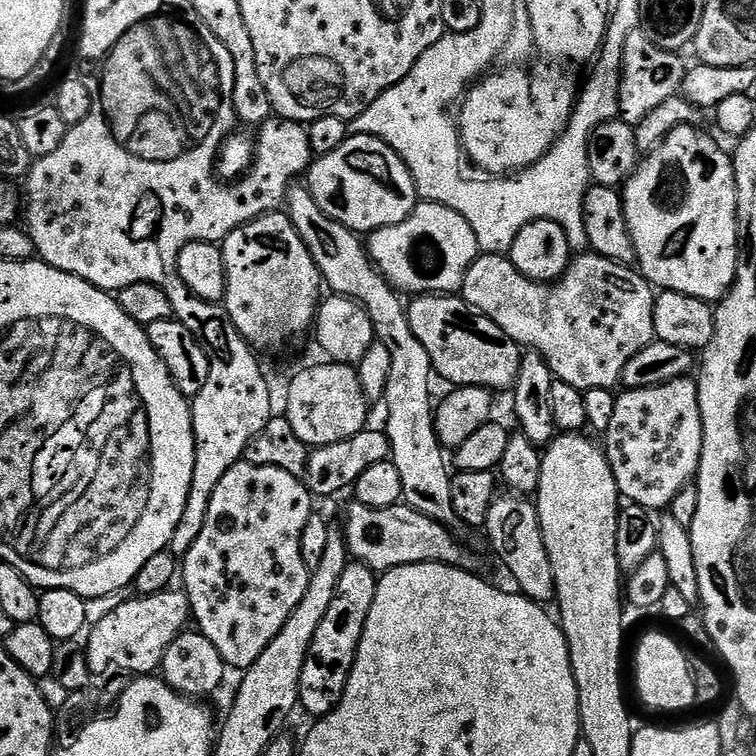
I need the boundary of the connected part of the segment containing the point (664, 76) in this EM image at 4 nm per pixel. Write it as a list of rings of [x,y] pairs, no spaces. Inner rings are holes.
[[[637,26],[626,38],[622,70],[620,71],[620,114],[619,119],[630,125],[638,125],[650,110],[662,106],[666,98],[677,95],[684,87],[683,55],[660,47],[643,27]]]

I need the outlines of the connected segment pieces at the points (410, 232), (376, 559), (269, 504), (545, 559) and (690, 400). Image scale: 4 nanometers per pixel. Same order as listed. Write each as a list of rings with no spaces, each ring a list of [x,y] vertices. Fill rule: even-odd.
[[[431,202],[417,203],[415,210],[402,222],[371,233],[366,247],[377,270],[401,294],[459,293],[465,273],[480,255],[474,230],[465,216]]]
[[[355,502],[349,503],[342,531],[353,561],[368,565],[373,572],[383,574],[392,568],[411,564],[446,564],[450,568],[463,568],[475,573],[476,556],[453,536],[446,526],[434,522],[426,514],[401,502],[393,508],[371,508]]]
[[[241,462],[232,467],[226,474],[226,478],[222,478],[222,482],[218,482],[218,486],[210,498],[210,510],[206,510],[206,522],[202,526],[202,534],[198,534],[198,542],[194,542],[194,546],[190,546],[188,553],[182,557],[182,580],[184,576],[182,588],[187,595],[190,616],[195,627],[206,639],[214,642],[214,650],[218,650],[218,654],[229,669],[245,670],[256,663],[259,655],[266,650],[266,646],[270,646],[270,642],[274,642],[278,630],[282,630],[282,626],[286,626],[286,618],[290,618],[290,614],[294,614],[294,606],[298,606],[298,602],[302,602],[302,594],[306,594],[310,575],[306,562],[302,562],[302,530],[306,530],[306,522],[314,514],[312,503],[314,503],[314,497],[308,491],[308,486],[301,477],[286,474],[286,470],[274,466]]]
[[[520,494],[497,495],[490,506],[483,531],[488,532],[488,540],[497,558],[504,563],[505,570],[512,575],[513,582],[517,584],[515,587],[535,604],[551,605],[556,600],[554,566],[550,566],[550,554],[546,554],[546,542],[542,538],[542,526],[535,503]]]
[[[671,380],[621,393],[608,416],[608,433],[602,439],[614,482],[629,505],[647,510],[671,509],[678,490],[693,483],[700,471],[704,435],[696,380]]]

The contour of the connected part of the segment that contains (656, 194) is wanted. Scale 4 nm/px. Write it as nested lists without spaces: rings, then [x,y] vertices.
[[[691,124],[670,130],[663,142],[637,163],[631,178],[622,185],[622,195],[640,275],[657,289],[718,302],[730,290],[738,266],[734,166],[731,155],[700,130]]]

